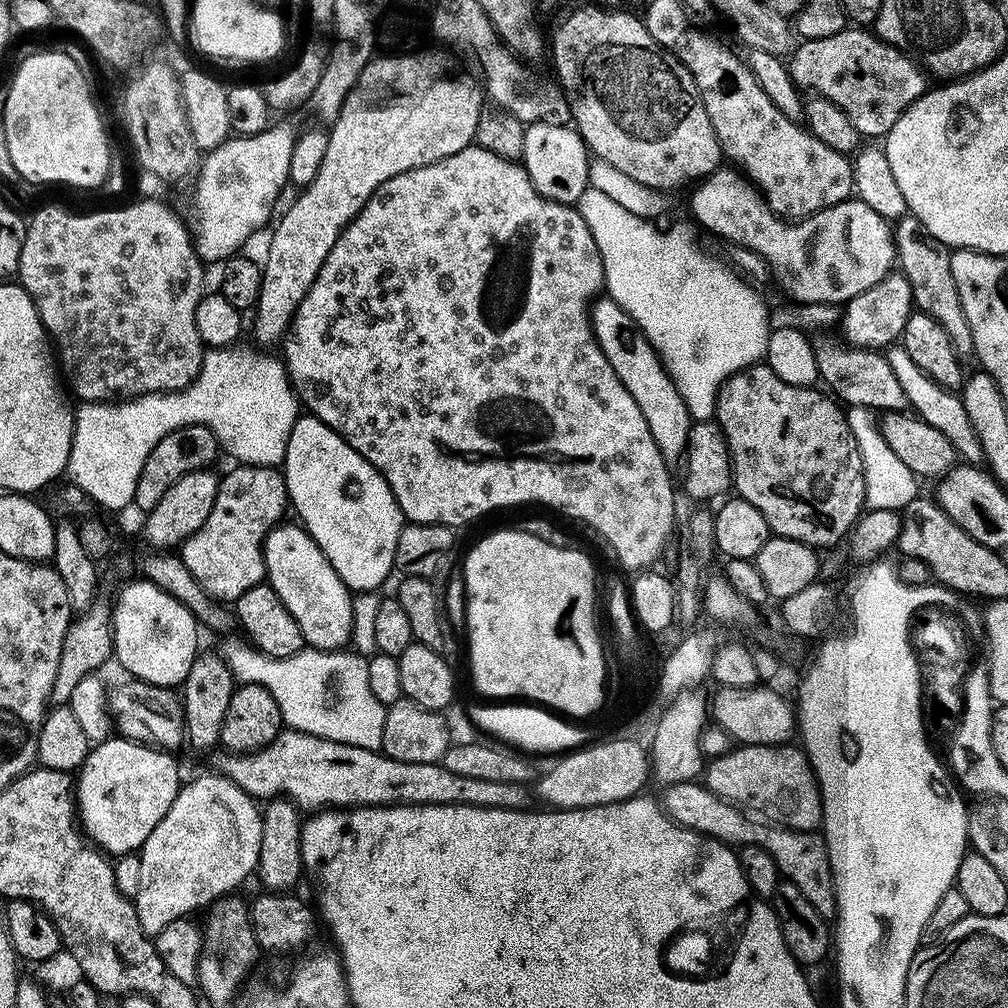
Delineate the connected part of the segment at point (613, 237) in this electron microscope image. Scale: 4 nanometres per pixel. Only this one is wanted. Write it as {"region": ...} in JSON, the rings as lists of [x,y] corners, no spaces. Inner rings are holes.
{"region":[[[588,187],[582,194],[578,210],[582,214],[586,226],[590,226],[590,234],[594,234],[594,242],[598,246],[598,254],[602,254],[604,288],[607,295],[611,296],[614,302],[618,302],[618,306],[622,306],[622,310],[626,310],[626,314],[630,314],[630,318],[634,318],[637,328],[654,345],[656,353],[664,361],[668,375],[672,377],[672,381],[676,383],[676,388],[682,394],[693,421],[712,420],[716,415],[716,400],[720,396],[721,386],[736,372],[742,372],[744,369],[752,367],[753,364],[761,363],[768,355],[768,338],[770,335],[768,328],[769,305],[764,305],[763,298],[756,293],[759,291],[749,281],[733,271],[727,263],[721,262],[719,264],[714,257],[707,256],[684,232],[663,232],[662,229],[655,228],[656,224],[652,220],[644,220],[642,217],[632,214],[622,206],[618,206],[616,202],[602,194],[601,191],[592,187]]]}

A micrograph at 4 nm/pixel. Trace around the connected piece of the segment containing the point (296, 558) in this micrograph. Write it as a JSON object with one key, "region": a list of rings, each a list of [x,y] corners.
{"region":[[[288,523],[273,526],[264,539],[267,583],[286,602],[286,610],[294,614],[294,622],[298,622],[307,647],[328,652],[343,649],[352,638],[353,593],[338,578],[334,566],[330,566],[311,534],[299,523]]]}

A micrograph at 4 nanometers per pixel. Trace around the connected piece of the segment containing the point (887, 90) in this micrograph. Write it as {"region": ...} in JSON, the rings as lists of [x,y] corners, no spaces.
{"region":[[[846,26],[841,32],[830,38],[803,41],[791,53],[787,66],[788,73],[792,75],[792,80],[796,83],[797,88],[801,90],[809,88],[809,93],[824,96],[830,102],[834,102],[834,106],[838,106],[848,115],[850,122],[854,122],[854,126],[864,138],[887,136],[888,131],[894,126],[894,122],[898,122],[900,115],[926,91],[925,73],[921,71],[917,61],[911,55],[890,46],[879,36],[860,26]]]}

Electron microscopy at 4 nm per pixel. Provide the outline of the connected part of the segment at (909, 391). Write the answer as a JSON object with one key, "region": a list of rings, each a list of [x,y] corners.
{"region":[[[889,347],[886,355],[890,362],[890,370],[894,370],[894,378],[898,378],[902,390],[906,390],[906,398],[911,411],[930,426],[934,426],[934,430],[942,430],[942,434],[946,434],[946,438],[952,440],[957,453],[967,463],[973,466],[979,465],[984,459],[983,451],[980,448],[979,438],[967,418],[966,407],[963,406],[961,397],[955,392],[938,386],[930,378],[926,378],[926,374],[922,374],[922,370],[918,370],[918,366],[914,366],[914,362],[910,362],[910,354],[906,354],[904,347]]]}

